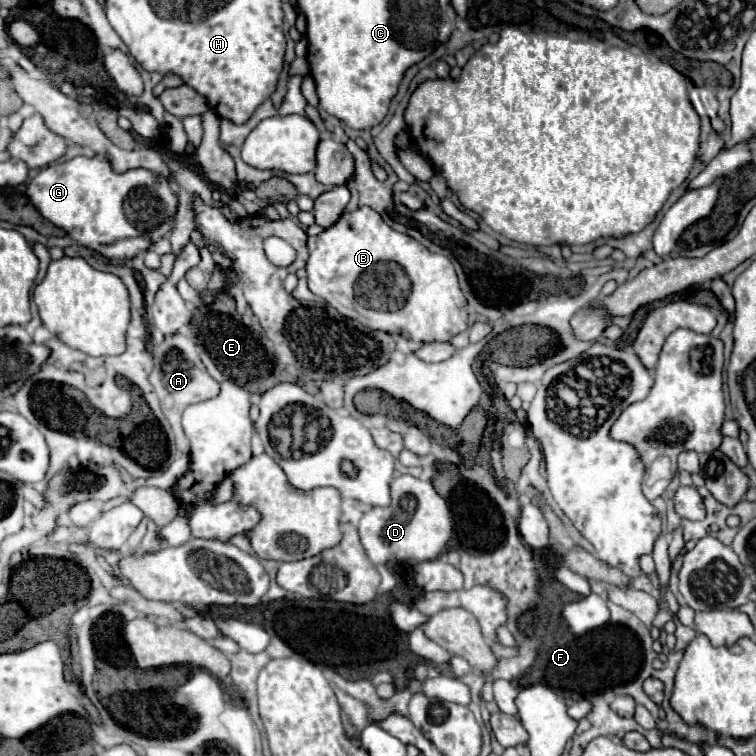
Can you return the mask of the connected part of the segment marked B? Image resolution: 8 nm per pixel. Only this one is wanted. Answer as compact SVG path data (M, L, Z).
M370 206L344 212L338 222L326 228L322 234L308 236L308 250L308 288L346 318L358 320L372 330L398 332L416 342L448 342L468 328L466 298L458 286L452 262L442 254L430 252L408 234L400 234L390 228Z

